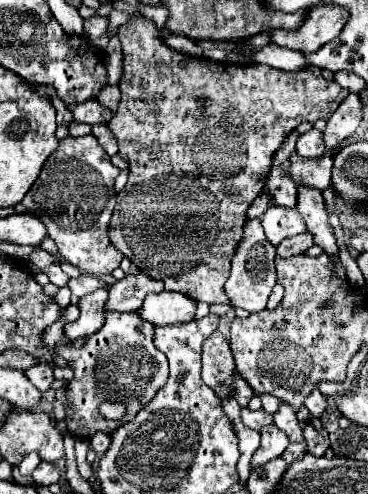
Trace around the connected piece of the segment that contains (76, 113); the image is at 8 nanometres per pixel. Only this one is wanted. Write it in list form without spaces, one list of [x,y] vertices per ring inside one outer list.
[[[97,99],[93,101],[85,101],[85,103],[79,103],[79,105],[73,105],[69,107],[75,121],[79,123],[89,123],[89,125],[107,125],[111,119],[113,119],[113,111],[103,107]]]

